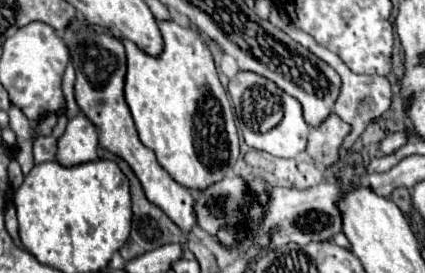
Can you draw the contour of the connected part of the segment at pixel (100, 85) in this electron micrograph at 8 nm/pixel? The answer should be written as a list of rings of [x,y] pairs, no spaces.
[[[75,19],[65,33],[61,33],[65,39],[71,59],[77,71],[75,81],[75,99],[81,109],[81,113],[97,127],[99,133],[99,147],[111,151],[113,155],[127,161],[127,165],[133,169],[137,179],[141,181],[145,197],[155,203],[163,213],[183,231],[189,233],[197,225],[195,217],[195,197],[189,189],[181,187],[179,183],[173,183],[165,171],[161,171],[161,165],[157,163],[157,157],[149,147],[145,147],[139,141],[133,117],[129,115],[129,107],[125,103],[123,85],[125,85],[125,73],[127,73],[127,59],[125,59],[125,47],[119,39],[113,39],[113,35],[95,33],[87,25],[83,25],[79,19]]]

